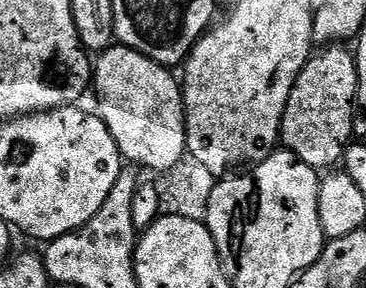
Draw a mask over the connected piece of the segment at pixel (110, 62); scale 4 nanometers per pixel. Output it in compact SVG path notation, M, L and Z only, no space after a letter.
M112 45L93 63L93 91L99 94L97 114L102 119L113 141L117 141L119 154L136 168L148 167L151 171L171 172L187 155L187 112L183 110L183 88L168 68L157 61L122 45Z

